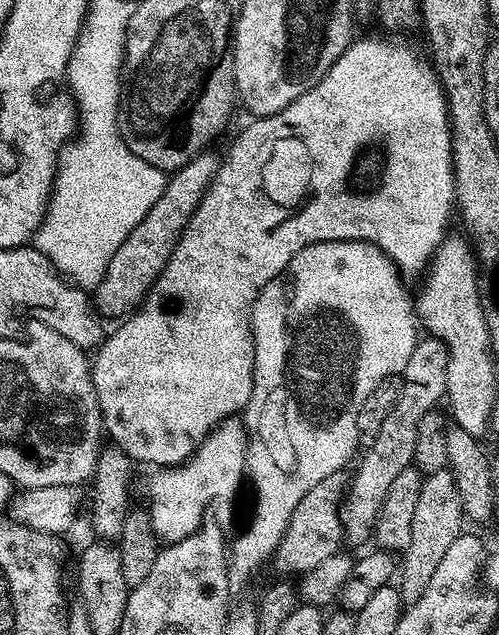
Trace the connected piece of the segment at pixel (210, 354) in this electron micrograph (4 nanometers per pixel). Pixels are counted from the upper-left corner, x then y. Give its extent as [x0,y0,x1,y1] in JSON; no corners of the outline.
[91,38,455,468]

